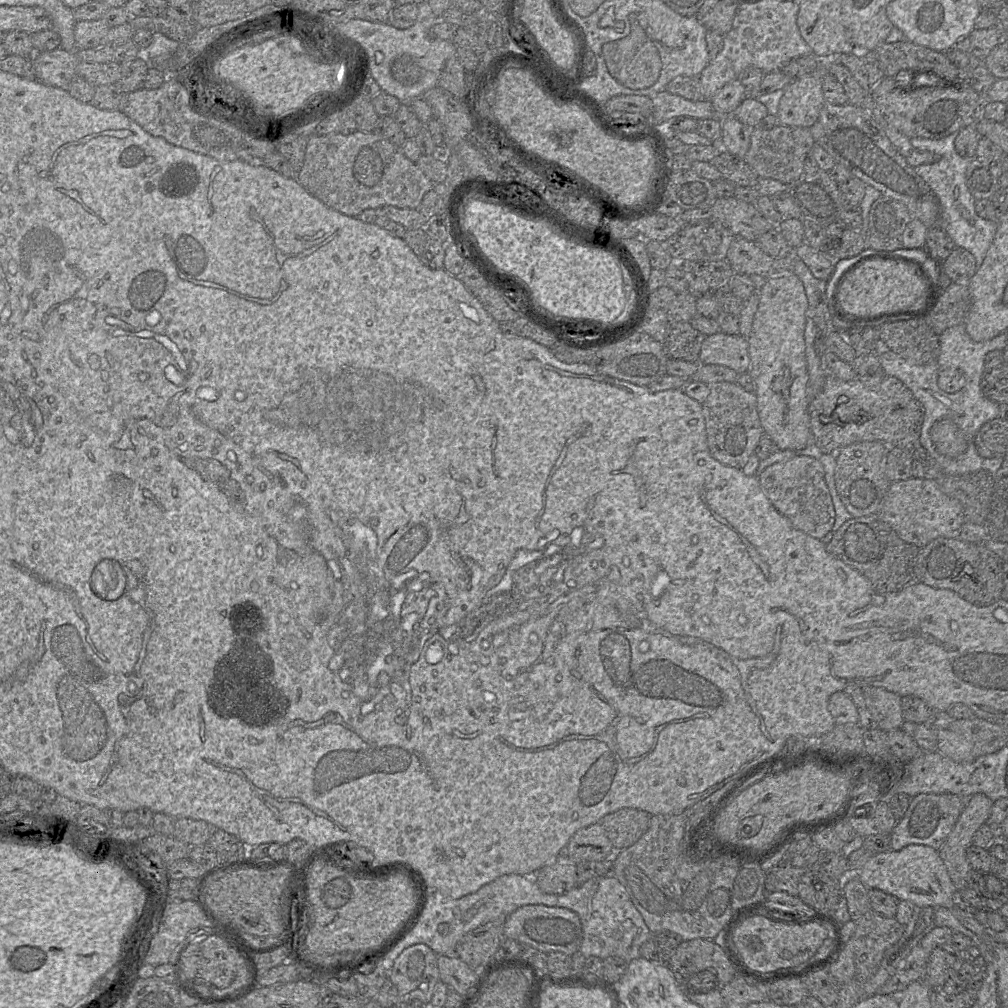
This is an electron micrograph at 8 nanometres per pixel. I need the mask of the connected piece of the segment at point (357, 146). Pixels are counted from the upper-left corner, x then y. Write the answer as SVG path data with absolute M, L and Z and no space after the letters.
M359 130L349 135L330 133L309 136L304 163L297 172L297 180L312 196L328 207L353 217L357 217L365 209L377 209L386 205L418 209L424 195L435 186L416 163L405 156L401 146L376 132Z

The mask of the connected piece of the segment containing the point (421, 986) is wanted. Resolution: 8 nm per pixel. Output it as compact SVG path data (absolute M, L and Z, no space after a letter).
M414 944L400 953L388 978L396 986L399 999L429 1004L440 981L437 958L426 944Z

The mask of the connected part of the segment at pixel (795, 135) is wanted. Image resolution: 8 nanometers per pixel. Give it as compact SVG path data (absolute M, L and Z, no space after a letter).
M778 124L771 129L752 128L750 146L743 161L759 178L770 178L790 185L804 174L804 161L815 145L809 128Z

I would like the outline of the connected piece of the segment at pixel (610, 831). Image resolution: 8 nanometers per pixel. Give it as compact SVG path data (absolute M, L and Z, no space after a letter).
M621 808L598 821L604 828L614 850L621 851L634 844L648 829L650 815L640 809Z

